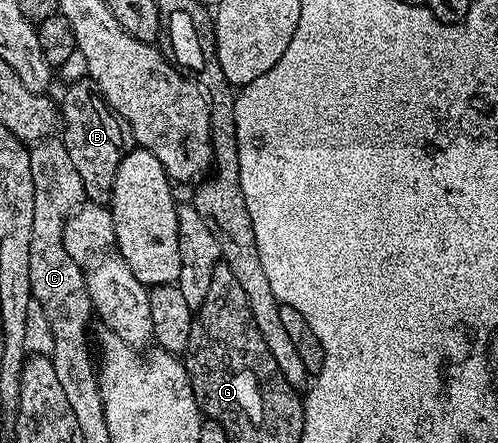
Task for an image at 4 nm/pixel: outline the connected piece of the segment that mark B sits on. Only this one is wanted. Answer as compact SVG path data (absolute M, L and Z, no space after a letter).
M79 78L67 88L70 89L63 94L62 104L60 100L60 124L66 127L60 139L66 145L68 158L72 158L72 166L76 166L80 174L85 199L91 204L109 205L116 170L135 147L134 135L130 124L107 106L93 80Z

